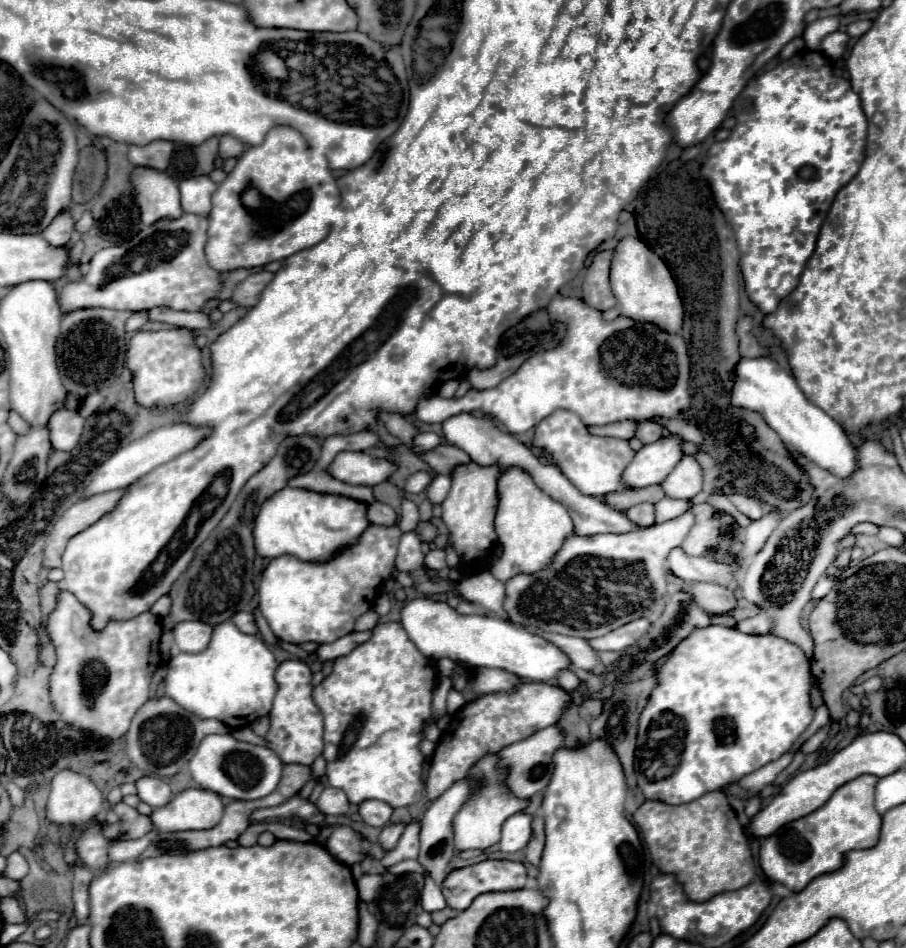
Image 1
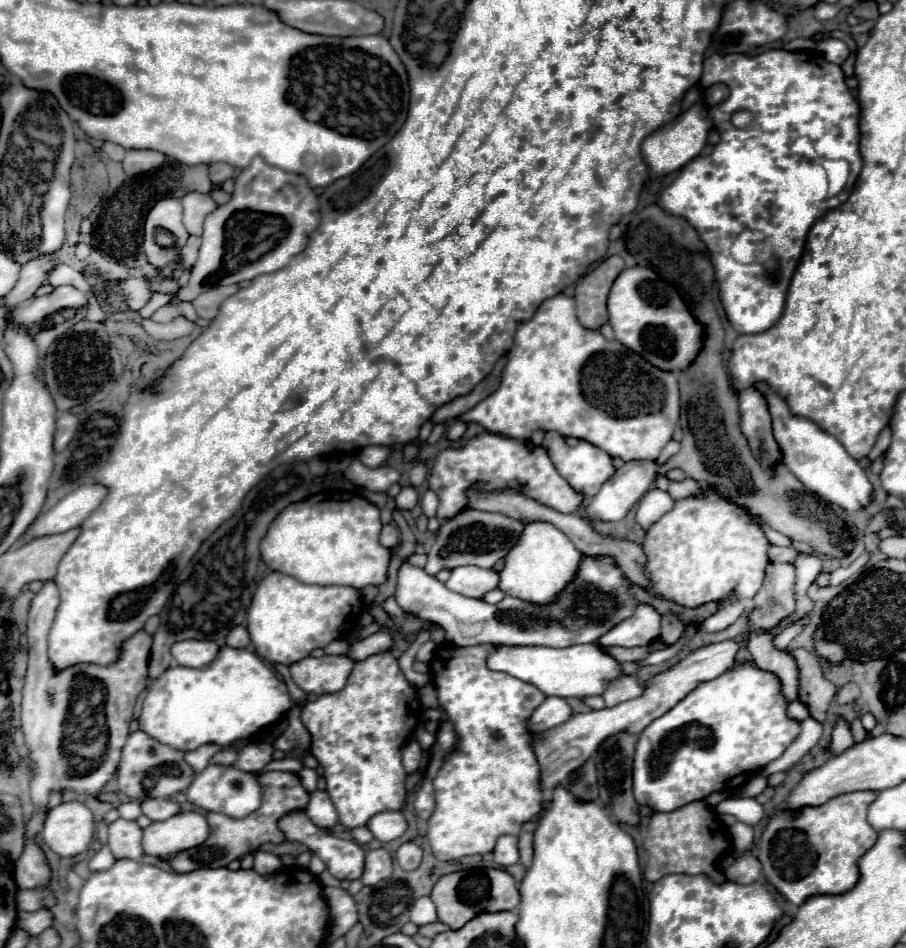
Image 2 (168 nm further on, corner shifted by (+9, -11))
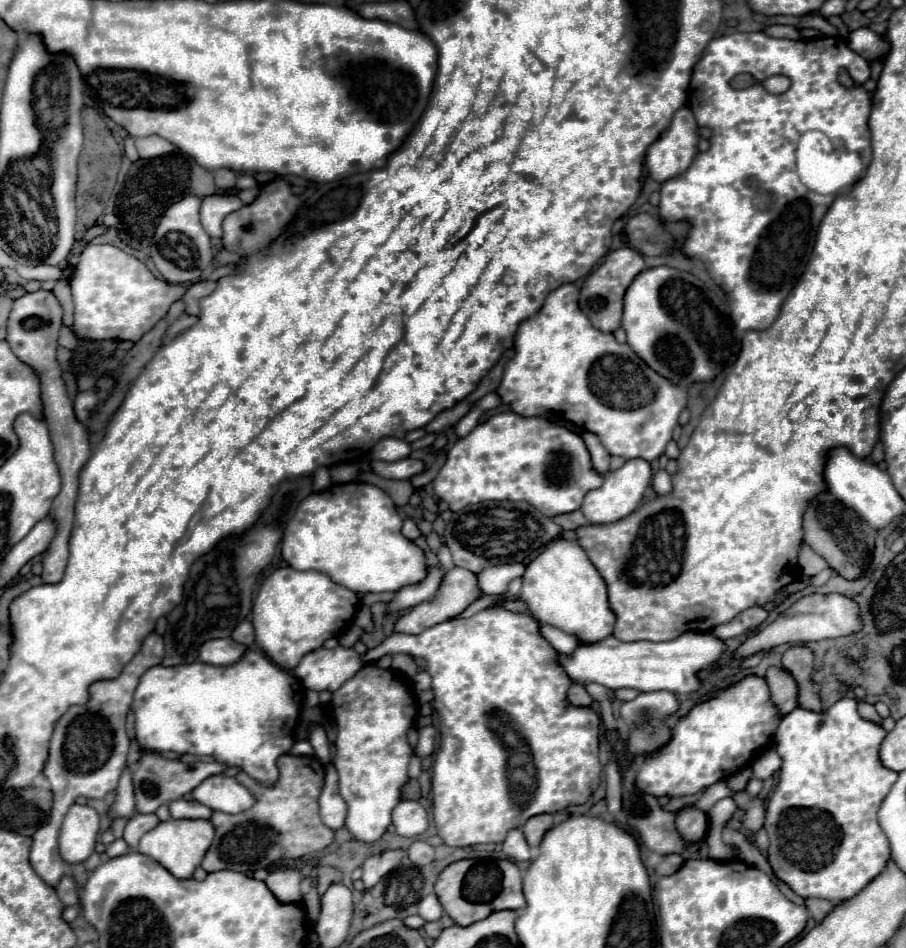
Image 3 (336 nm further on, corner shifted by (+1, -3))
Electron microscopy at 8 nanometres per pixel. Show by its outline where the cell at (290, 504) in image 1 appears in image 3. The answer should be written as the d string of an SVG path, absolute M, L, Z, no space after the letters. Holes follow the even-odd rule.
M343 483L331 485L327 491L311 493L309 499L301 501L285 535L281 541L283 559L297 571L321 571L327 573L335 583L349 587L355 593L379 593L379 591L397 591L409 583L419 583L425 577L425 557L423 551L401 535L401 515L391 501L391 497L369 483Z

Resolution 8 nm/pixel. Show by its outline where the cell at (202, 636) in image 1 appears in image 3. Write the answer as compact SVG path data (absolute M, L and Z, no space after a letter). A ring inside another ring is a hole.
M211 639L209 643L201 645L199 661L211 663L211 665L231 665L241 659L243 651L247 647L241 647L241 643L229 639Z

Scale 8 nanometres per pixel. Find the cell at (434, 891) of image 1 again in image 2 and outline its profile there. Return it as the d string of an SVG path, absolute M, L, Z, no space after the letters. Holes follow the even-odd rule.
M421 897L411 905L411 921L415 925L429 925L437 921L437 911L435 911L435 903L431 901L431 897Z

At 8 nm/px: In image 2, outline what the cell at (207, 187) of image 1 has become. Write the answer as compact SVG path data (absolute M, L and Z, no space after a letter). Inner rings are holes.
M187 193L181 199L181 203L183 203L183 225L189 231L189 235L201 235L205 217L219 207L211 199L211 195L203 193Z

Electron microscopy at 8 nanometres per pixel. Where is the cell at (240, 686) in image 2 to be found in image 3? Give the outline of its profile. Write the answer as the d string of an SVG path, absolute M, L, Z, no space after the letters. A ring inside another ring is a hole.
M247 649L241 663L233 663L233 667L213 667L199 661L181 667L155 665L141 677L135 689L131 703L135 713L135 735L143 749L213 755L217 761L237 765L253 779L269 785L277 779L277 757L287 753L293 745L285 723L297 721L301 693L301 683L257 649Z

